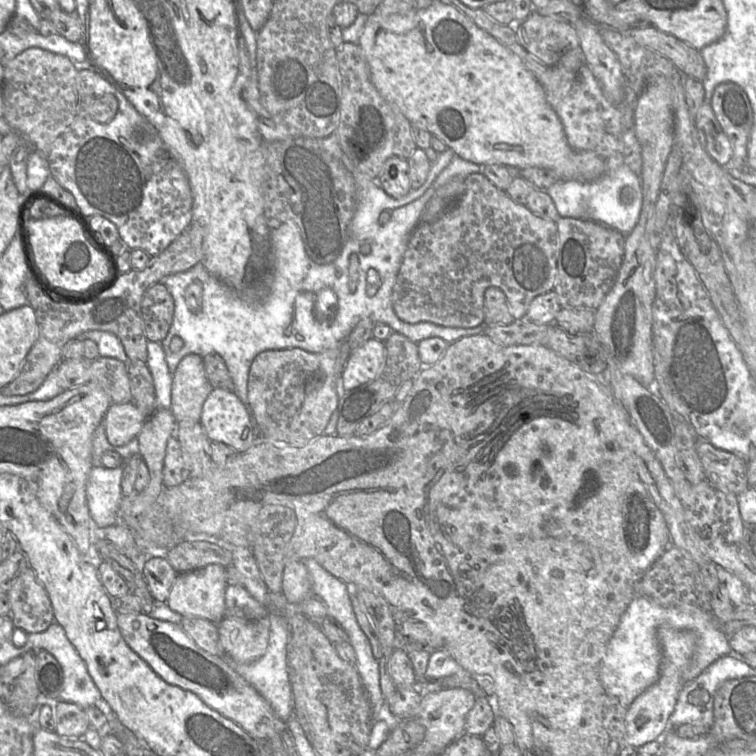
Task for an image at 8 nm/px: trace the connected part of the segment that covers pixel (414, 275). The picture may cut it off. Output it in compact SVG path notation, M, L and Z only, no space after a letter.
M473 173L464 179L465 189L462 195L433 221L421 221L411 232L403 255L401 266L392 292L392 307L397 317L406 323L433 323L454 328L474 328L484 323L484 295L490 287L500 289L507 300L509 311L515 320L525 320L532 300L553 290L556 277L555 251L558 245L558 228L556 222L540 217L525 205L514 202L504 190L495 186L485 175Z

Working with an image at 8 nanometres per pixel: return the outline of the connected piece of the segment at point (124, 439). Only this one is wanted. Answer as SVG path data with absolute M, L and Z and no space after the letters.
M132 402L111 404L102 420L108 442L115 447L127 444L136 438L147 418Z

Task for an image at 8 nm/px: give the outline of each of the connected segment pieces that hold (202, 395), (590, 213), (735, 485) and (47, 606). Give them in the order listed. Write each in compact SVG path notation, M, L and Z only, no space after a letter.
M185 356L173 372L170 411L177 423L199 422L203 404L212 387L206 377L203 357Z
M626 165L609 167L601 177L590 182L557 181L547 189L547 193L561 217L599 222L624 235L636 227L643 205L640 174Z
M698 439L696 453L705 479L716 489L737 496L748 486L746 461L732 452L719 450Z
M29 566L7 592L15 628L26 633L41 633L55 622L50 598Z

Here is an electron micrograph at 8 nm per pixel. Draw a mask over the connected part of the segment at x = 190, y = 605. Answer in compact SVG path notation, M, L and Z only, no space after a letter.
M211 564L204 568L180 573L170 590L166 605L174 612L184 616L204 618L218 624L227 613L225 589L227 587L225 567Z

